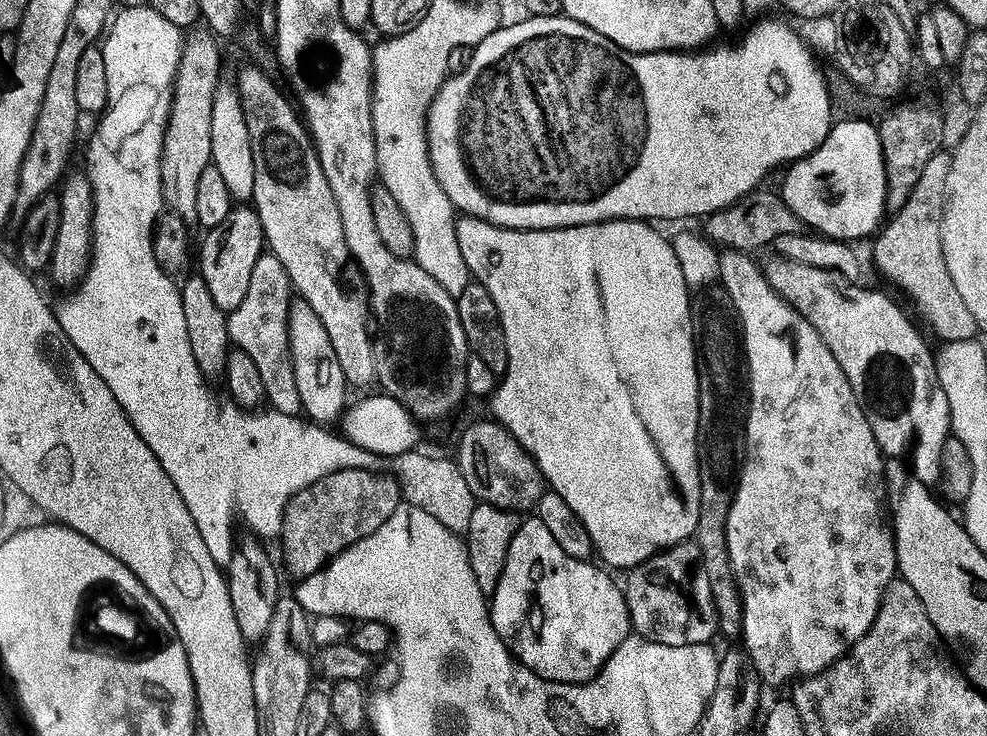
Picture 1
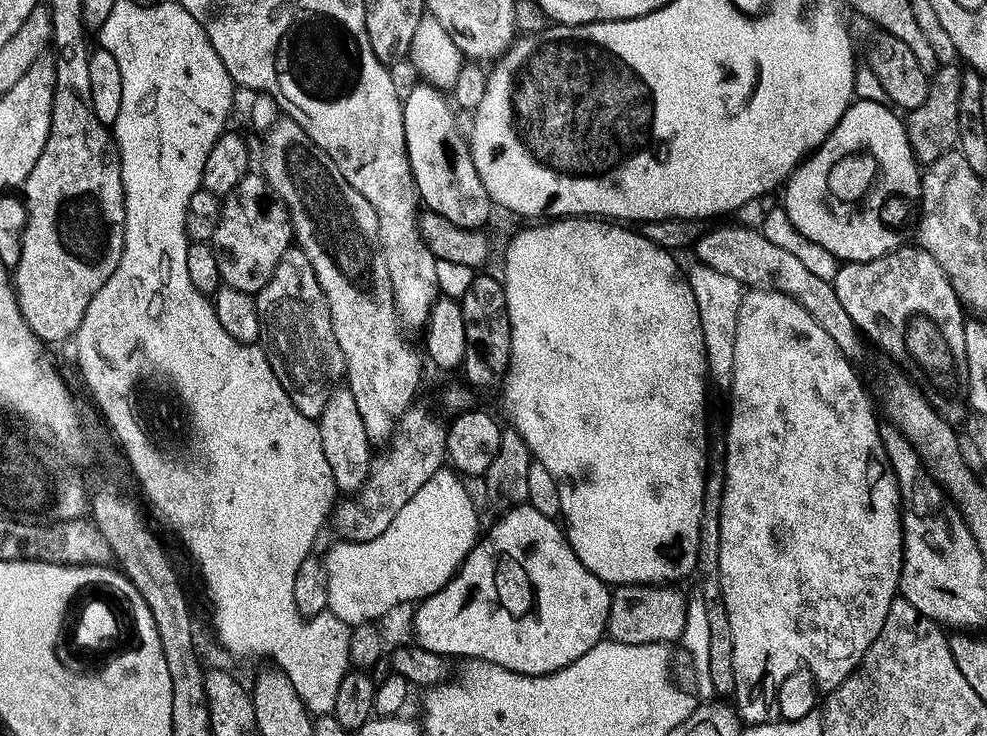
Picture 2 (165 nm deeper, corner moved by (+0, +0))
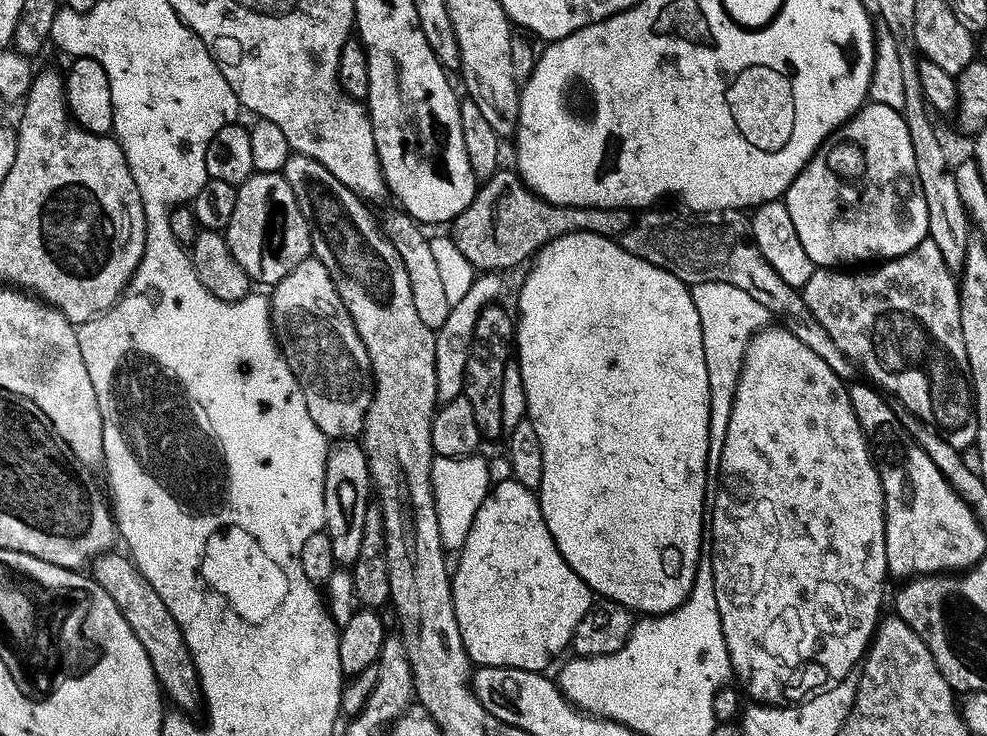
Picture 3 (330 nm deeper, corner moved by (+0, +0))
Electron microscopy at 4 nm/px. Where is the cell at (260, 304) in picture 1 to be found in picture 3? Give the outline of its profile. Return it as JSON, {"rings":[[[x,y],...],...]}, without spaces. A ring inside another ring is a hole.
{"rings":[[[313,255],[308,256],[302,262],[298,262],[298,266],[294,266],[294,270],[290,270],[290,274],[286,274],[286,278],[279,280],[271,289],[270,311],[272,314],[272,331],[276,334],[276,344],[280,348],[281,355],[284,356],[284,361],[290,366],[290,370],[296,376],[296,381],[300,384],[302,394],[306,398],[306,410],[310,410],[310,418],[314,418],[314,426],[318,426],[318,430],[322,430],[324,436],[336,442],[359,437],[364,430],[364,419],[368,413],[368,402],[370,399],[369,389],[364,389],[364,376],[366,380],[364,343],[356,335],[356,327],[346,310],[346,306],[342,302],[342,298],[338,294],[338,290],[334,286],[334,282],[330,278],[330,270],[326,270],[326,266],[322,266],[320,259]]]}

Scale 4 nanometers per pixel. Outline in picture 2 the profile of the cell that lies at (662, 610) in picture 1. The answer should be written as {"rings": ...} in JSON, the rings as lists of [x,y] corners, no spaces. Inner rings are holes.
{"rings":[[[680,582],[615,585],[612,588],[611,635],[624,644],[637,644],[651,648],[678,644],[690,623],[690,617],[688,617],[690,596],[684,586]]]}

